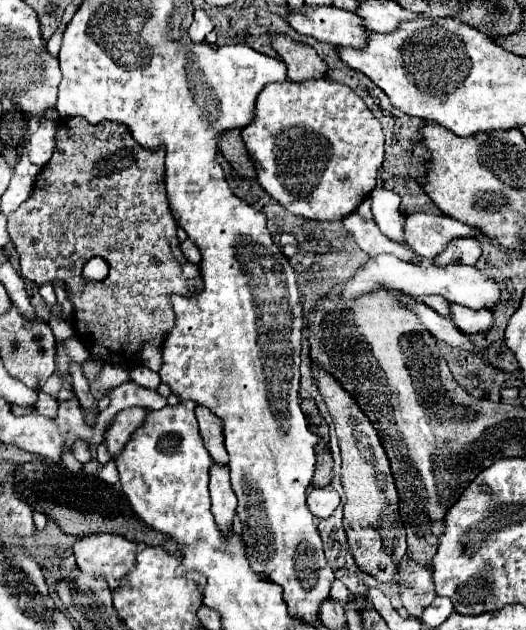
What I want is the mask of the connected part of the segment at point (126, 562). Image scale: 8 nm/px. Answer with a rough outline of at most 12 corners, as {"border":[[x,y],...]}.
{"border":[[122,535],[76,541],[84,573],[102,573],[114,591],[136,567],[136,543]]}

